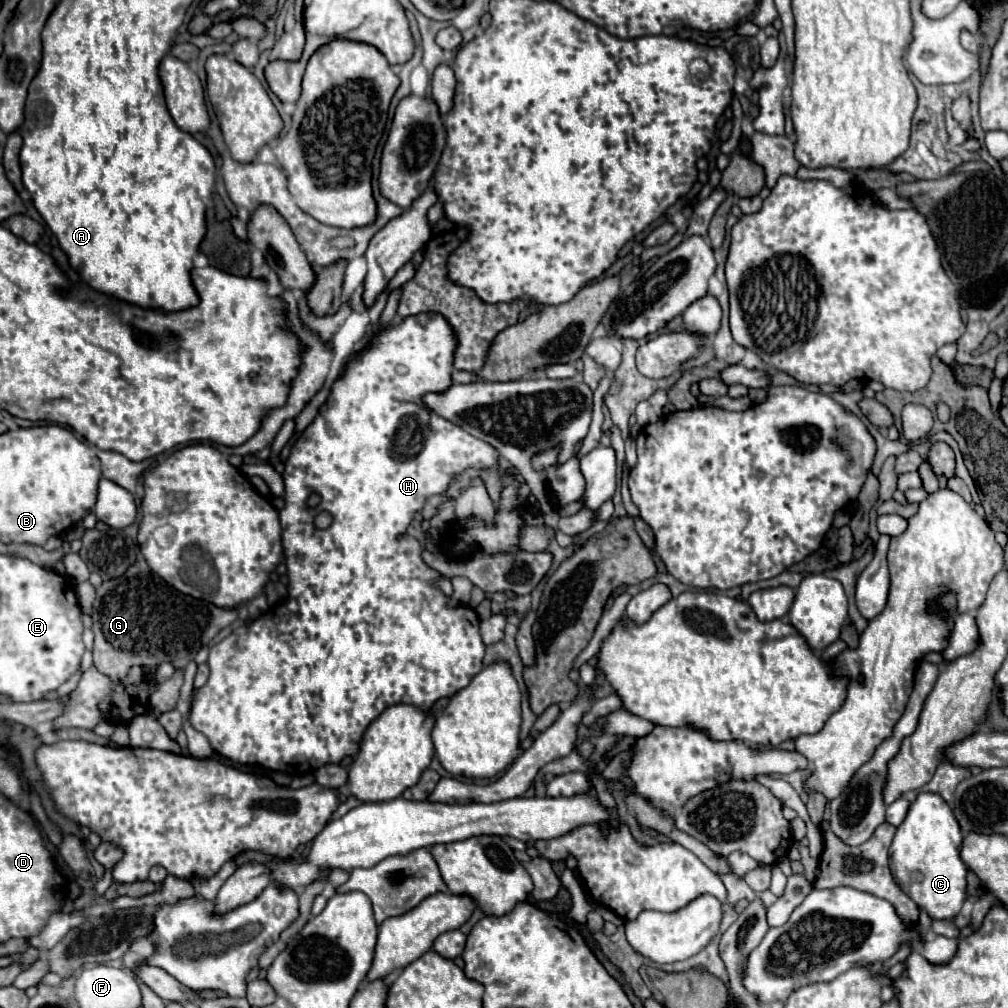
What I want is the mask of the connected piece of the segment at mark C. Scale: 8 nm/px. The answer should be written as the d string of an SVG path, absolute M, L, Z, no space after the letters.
M920 793L910 805L890 847L890 869L900 889L930 915L930 919L952 921L966 901L966 865L960 857L962 831L952 809L936 793Z

